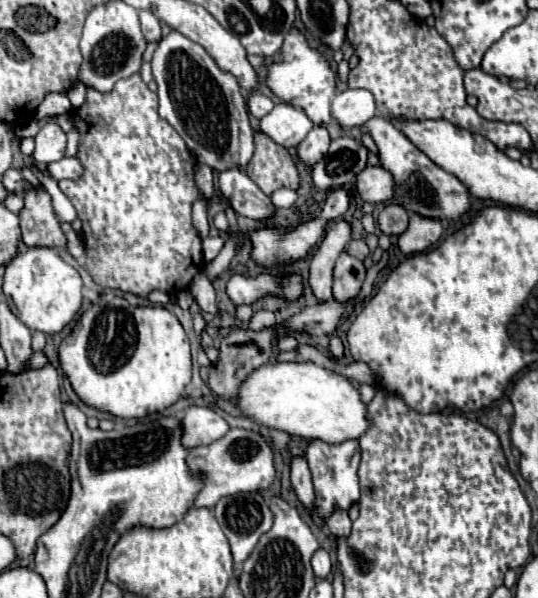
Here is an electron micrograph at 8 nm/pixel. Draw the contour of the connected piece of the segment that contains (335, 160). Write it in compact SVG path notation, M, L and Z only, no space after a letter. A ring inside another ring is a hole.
M339 137L331 141L327 155L313 169L315 189L335 189L353 183L355 175L367 165L369 149L355 137Z

